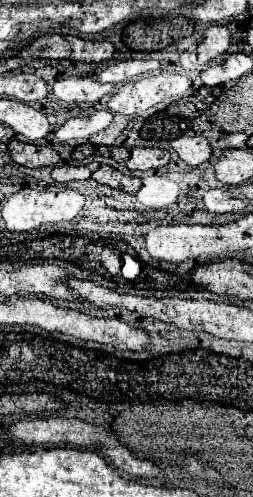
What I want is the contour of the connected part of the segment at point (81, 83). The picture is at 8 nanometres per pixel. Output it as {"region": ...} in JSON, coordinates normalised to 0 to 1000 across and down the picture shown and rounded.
{"region":[[[348,155],[237,159],[206,175],[213,191],[261,207],[372,207],[443,183],[435,167],[387,167]]]}

